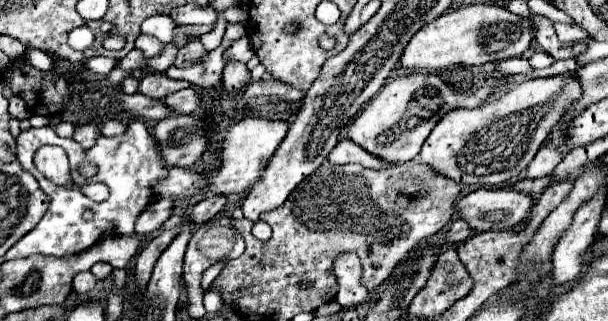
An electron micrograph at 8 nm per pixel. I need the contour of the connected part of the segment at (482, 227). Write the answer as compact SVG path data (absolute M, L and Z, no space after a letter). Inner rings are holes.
M480 188L474 190L462 198L458 198L456 202L456 212L462 220L468 222L468 226L474 232L488 232L488 230L510 230L516 224L520 224L530 208L534 204L534 198L524 194L524 192L516 192L514 188Z

